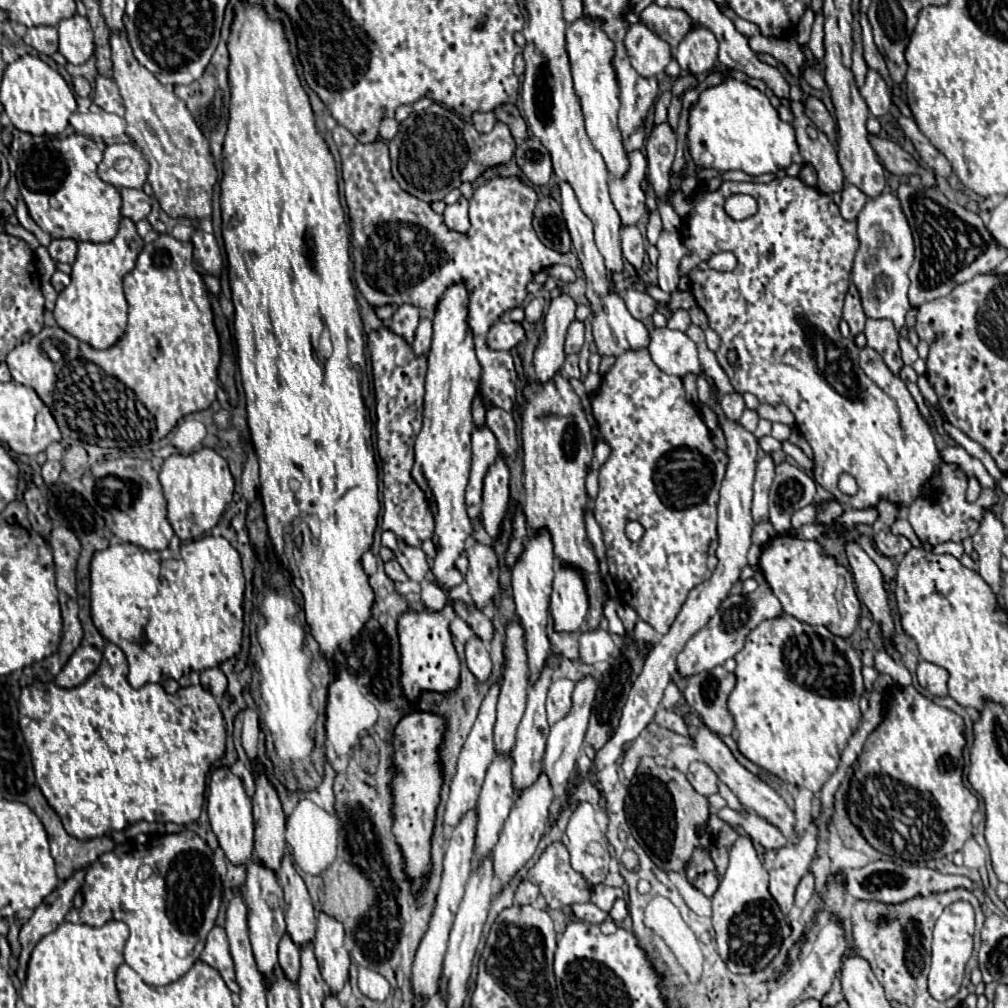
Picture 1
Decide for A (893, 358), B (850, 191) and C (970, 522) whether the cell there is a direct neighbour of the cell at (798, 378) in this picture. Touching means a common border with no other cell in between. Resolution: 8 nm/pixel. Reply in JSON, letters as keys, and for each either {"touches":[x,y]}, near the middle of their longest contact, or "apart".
{"A":{"touches":[883,360]},"B":{"touches":[843,217]},"C":{"touches":[925,486]}}

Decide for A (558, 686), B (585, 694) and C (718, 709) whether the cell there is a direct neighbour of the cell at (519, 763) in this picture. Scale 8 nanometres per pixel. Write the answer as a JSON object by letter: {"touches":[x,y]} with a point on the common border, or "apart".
{"A":{"touches":[545,702]},"B":{"touches":[545,748]},"C":"apart"}

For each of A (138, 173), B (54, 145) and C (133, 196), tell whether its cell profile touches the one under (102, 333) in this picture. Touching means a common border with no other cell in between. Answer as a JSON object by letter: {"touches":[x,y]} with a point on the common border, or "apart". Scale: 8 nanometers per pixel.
{"A":"apart","B":{"touches":[105,241]},"C":{"touches":[129,219]}}

